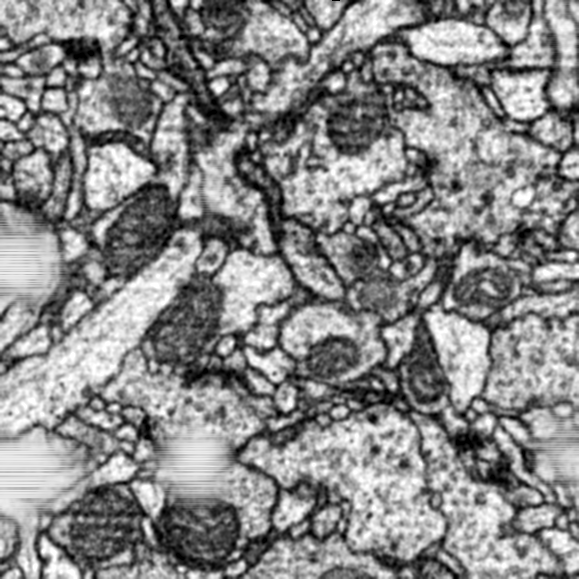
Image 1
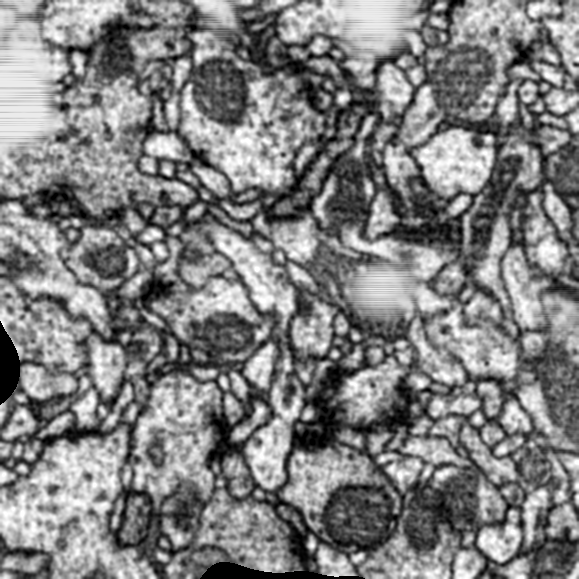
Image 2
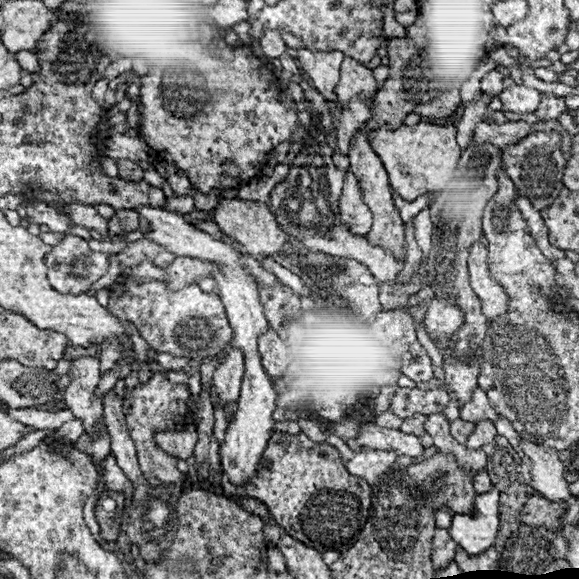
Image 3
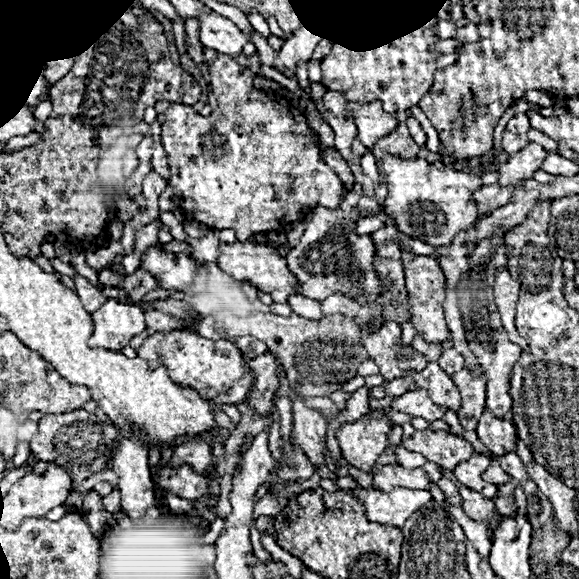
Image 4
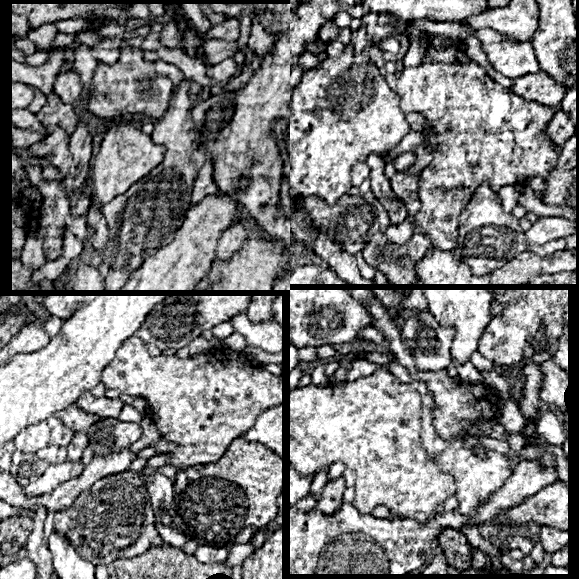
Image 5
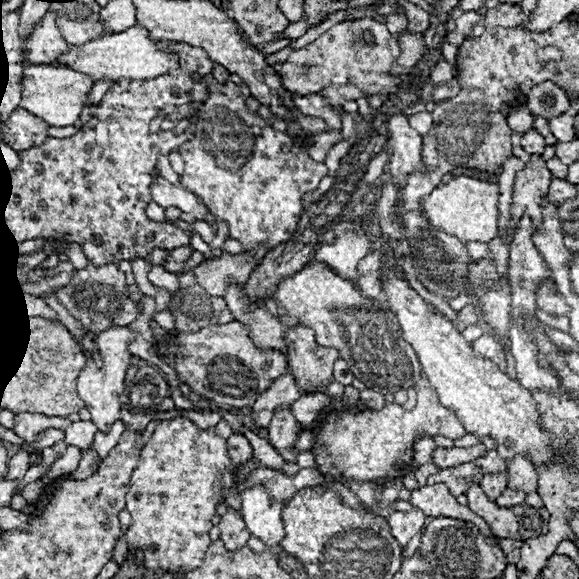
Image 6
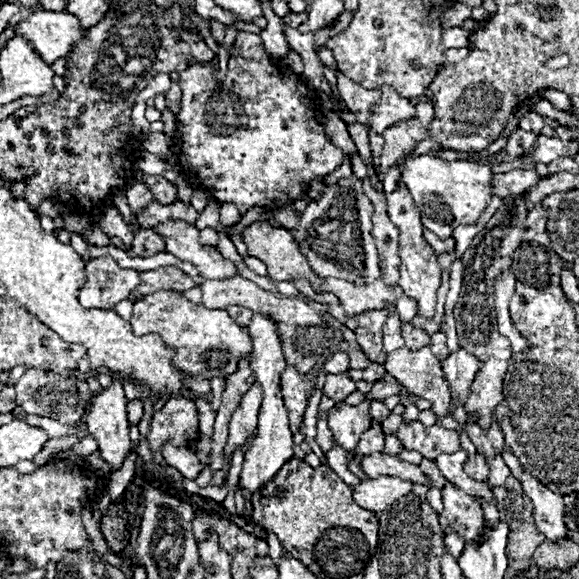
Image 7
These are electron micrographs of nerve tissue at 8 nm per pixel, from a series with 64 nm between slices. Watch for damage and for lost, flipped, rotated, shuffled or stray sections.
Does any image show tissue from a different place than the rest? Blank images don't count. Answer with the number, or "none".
none

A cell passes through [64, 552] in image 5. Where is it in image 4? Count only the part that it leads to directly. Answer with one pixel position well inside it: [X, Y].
[509, 557]

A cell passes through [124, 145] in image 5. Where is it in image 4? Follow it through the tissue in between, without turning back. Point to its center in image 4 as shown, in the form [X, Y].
[411, 183]

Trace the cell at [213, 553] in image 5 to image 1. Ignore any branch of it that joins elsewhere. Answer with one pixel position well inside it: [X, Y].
[206, 578]

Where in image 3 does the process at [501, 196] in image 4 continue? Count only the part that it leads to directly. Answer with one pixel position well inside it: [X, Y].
[509, 135]

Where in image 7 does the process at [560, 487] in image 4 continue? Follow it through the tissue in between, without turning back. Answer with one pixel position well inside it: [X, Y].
[549, 509]

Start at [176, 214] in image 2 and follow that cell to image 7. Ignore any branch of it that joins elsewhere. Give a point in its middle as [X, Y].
[147, 243]

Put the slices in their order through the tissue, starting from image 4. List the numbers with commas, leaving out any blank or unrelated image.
4, 7, 3, 2, 6, 1, 5

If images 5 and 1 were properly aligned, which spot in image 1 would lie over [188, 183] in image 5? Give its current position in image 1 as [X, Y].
[173, 201]

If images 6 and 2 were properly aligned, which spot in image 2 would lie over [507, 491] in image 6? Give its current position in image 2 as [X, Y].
[508, 439]

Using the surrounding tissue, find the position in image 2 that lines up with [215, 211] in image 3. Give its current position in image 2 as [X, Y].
[248, 212]

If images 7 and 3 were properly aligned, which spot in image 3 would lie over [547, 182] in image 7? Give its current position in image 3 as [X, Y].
[510, 137]

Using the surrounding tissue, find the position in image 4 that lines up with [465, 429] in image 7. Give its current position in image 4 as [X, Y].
[483, 437]

